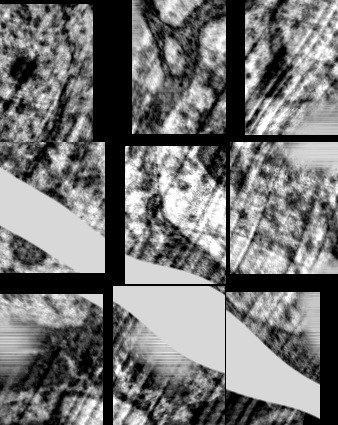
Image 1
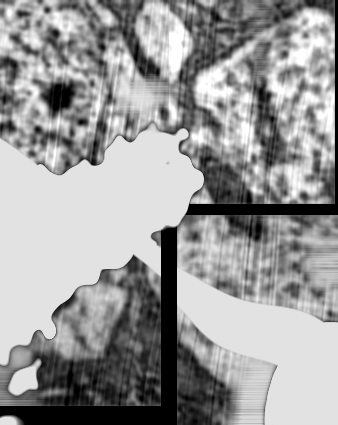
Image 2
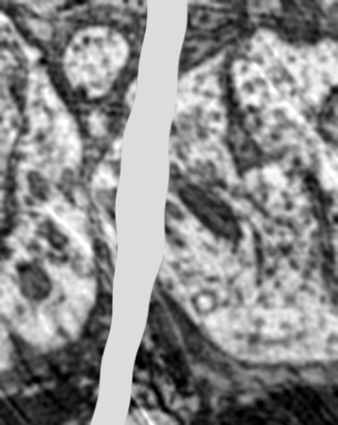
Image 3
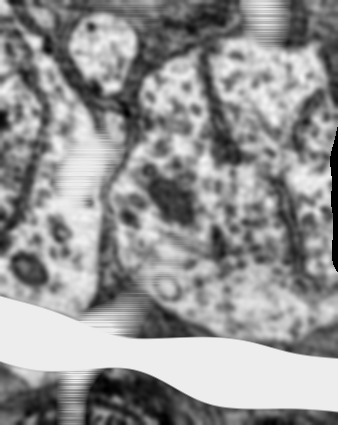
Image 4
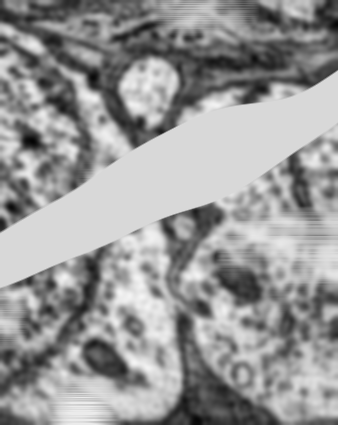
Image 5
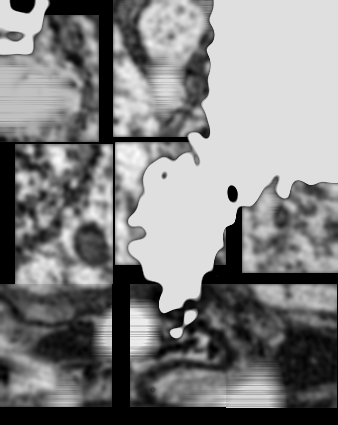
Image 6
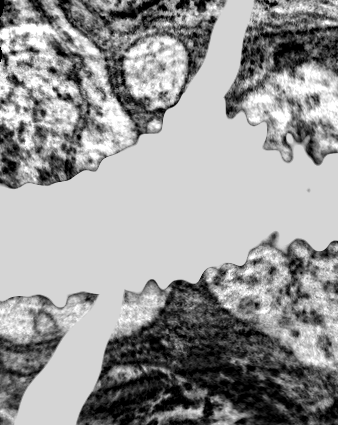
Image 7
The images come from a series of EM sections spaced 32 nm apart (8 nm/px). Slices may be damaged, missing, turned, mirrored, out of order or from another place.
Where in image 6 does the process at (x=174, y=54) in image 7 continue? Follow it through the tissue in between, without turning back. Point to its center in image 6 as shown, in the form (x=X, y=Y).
(x=173, y=28)

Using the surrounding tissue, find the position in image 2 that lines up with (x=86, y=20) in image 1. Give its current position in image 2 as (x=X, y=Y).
(x=123, y=59)

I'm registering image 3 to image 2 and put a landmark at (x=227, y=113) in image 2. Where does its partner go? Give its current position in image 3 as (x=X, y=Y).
(x=191, y=125)

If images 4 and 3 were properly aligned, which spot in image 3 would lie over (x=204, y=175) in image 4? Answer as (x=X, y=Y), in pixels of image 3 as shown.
(x=231, y=182)

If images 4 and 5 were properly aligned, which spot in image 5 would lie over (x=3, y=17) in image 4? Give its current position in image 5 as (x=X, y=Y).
(x=38, y=56)

